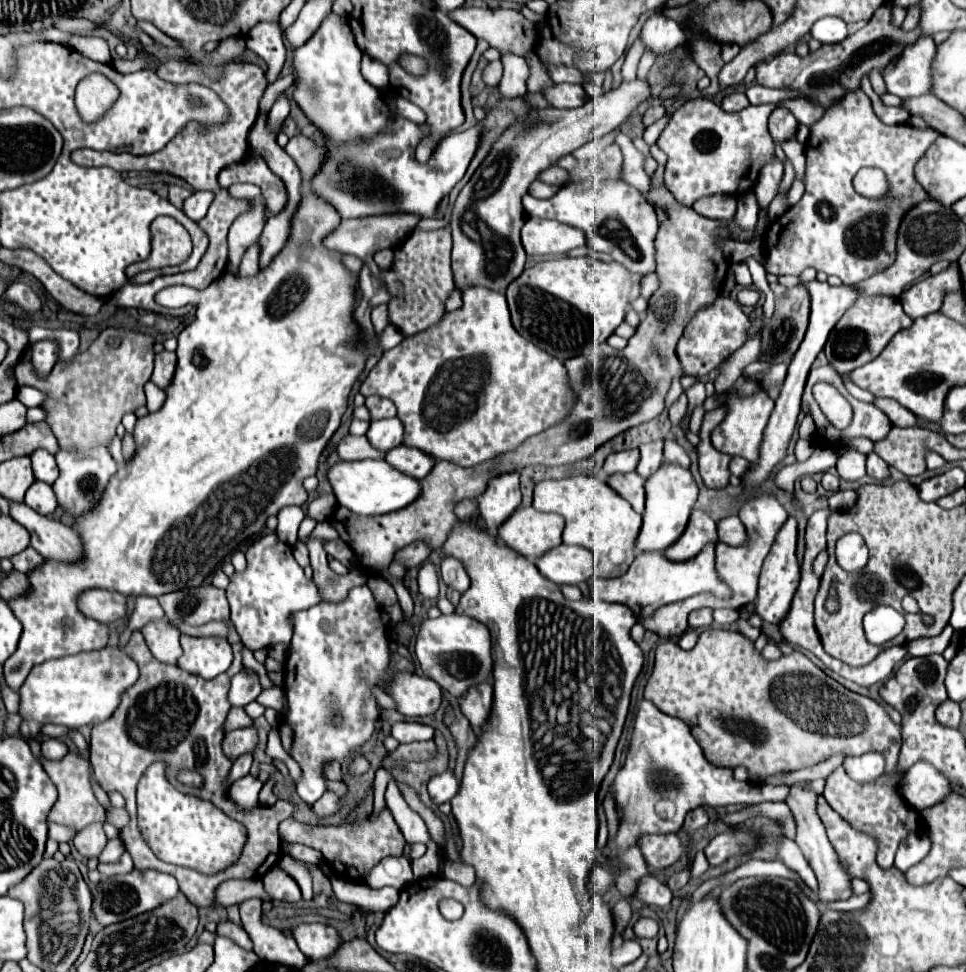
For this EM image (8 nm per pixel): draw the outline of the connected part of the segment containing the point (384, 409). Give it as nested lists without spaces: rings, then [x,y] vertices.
[[[369,396],[365,406],[369,408],[373,420],[381,420],[381,418],[391,418],[395,416],[395,404],[387,398],[379,398],[379,396]]]

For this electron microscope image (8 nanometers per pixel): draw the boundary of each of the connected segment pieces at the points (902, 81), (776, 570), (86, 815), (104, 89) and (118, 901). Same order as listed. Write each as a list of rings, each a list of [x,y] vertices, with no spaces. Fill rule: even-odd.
[[[923,36],[923,40],[917,40],[917,44],[913,44],[913,48],[905,48],[901,60],[883,72],[887,92],[899,98],[931,94],[935,54],[937,46],[931,36]]]
[[[789,518],[785,526],[779,530],[775,544],[773,544],[770,553],[764,560],[761,568],[761,578],[759,578],[759,594],[754,601],[755,612],[771,624],[781,624],[785,616],[789,614],[789,606],[793,600],[793,594],[797,592],[799,586],[799,576],[801,576],[801,566],[797,562],[797,518]]]
[[[69,752],[59,762],[43,760],[41,764],[43,764],[45,772],[49,774],[49,778],[53,780],[53,784],[59,790],[59,798],[53,804],[53,808],[51,808],[51,812],[49,812],[47,818],[51,818],[57,824],[63,824],[63,826],[73,828],[75,832],[81,832],[85,826],[95,824],[95,822],[105,824],[105,808],[97,802],[97,798],[93,794],[93,788],[91,788],[91,772],[93,772],[93,766],[91,766],[91,762],[87,758],[83,758],[79,752]]]
[[[93,73],[77,86],[77,112],[85,124],[93,124],[105,116],[105,112],[119,98],[119,88],[105,76]]]
[[[133,870],[131,874],[105,878],[105,880],[101,880],[101,884],[97,888],[93,888],[93,914],[103,926],[109,926],[109,924],[127,920],[129,916],[133,918],[143,912],[155,910],[161,904],[177,898],[179,892],[181,890],[179,890],[177,880],[169,874],[161,874],[161,872],[153,872],[153,870],[149,870],[149,872]]]

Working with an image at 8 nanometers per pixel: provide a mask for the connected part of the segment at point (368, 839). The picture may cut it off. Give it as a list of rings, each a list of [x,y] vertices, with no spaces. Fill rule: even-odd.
[[[385,810],[377,818],[365,818],[361,822],[357,820],[347,826],[315,826],[313,828],[297,820],[285,820],[279,824],[279,836],[285,842],[301,842],[305,846],[319,850],[325,862],[335,870],[337,876],[345,876],[353,880],[363,880],[367,870],[371,870],[377,862],[381,862],[385,856],[403,854],[403,848],[405,848],[405,838],[389,810]],[[347,868],[357,868],[357,870],[347,870]]]

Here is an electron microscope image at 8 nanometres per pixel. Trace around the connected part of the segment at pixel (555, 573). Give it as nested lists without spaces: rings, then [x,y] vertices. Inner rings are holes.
[[[561,544],[537,560],[539,572],[555,584],[587,582],[597,567],[598,559],[587,548]]]

